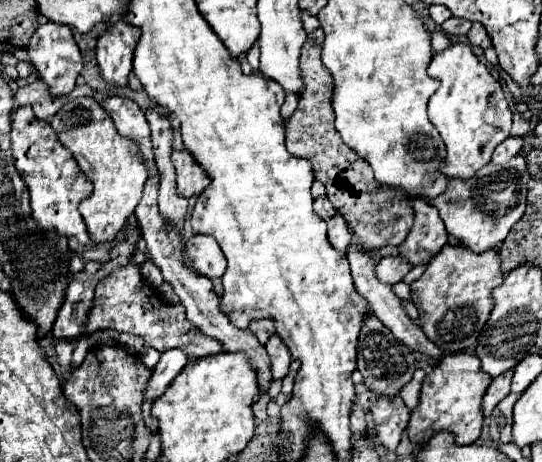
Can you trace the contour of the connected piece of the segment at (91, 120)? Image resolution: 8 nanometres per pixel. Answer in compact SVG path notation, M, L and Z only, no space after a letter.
M78 97L68 101L52 117L50 125L58 133L60 143L72 151L84 175L94 181L92 195L80 203L80 213L86 221L92 241L112 241L114 235L122 229L126 217L134 213L148 177L138 143L120 137L108 113L92 97Z

